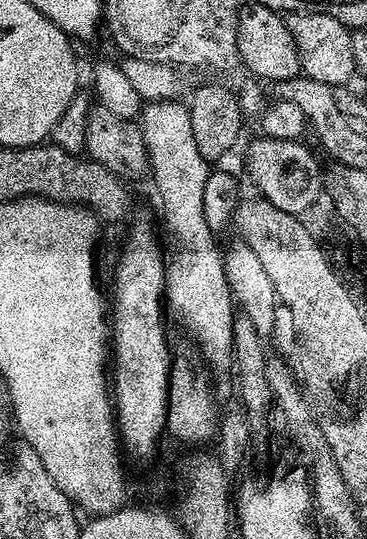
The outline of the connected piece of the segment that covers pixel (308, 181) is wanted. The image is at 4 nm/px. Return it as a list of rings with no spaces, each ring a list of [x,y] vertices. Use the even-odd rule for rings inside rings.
[[[269,136],[259,138],[248,148],[248,176],[256,183],[256,188],[263,199],[269,200],[278,210],[286,210],[286,214],[303,217],[307,208],[316,204],[316,199],[322,196],[324,177],[322,164],[316,161],[316,156],[300,140],[275,140]]]

